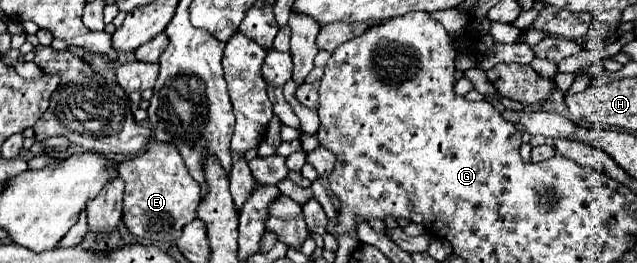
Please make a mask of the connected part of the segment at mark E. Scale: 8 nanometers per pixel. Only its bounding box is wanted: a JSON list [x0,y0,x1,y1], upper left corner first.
[119,141,201,245]

